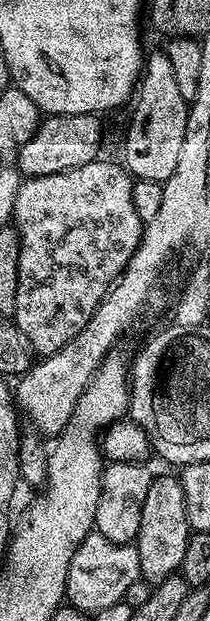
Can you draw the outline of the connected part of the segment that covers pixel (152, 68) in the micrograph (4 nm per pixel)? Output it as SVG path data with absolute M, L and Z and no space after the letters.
M166 52L146 54L145 68L137 82L137 96L134 101L135 110L132 111L131 122L127 125L121 164L135 181L153 179L165 182L169 175L173 175L177 159L181 156L189 108L189 102L177 88L177 79L173 76L173 67Z

